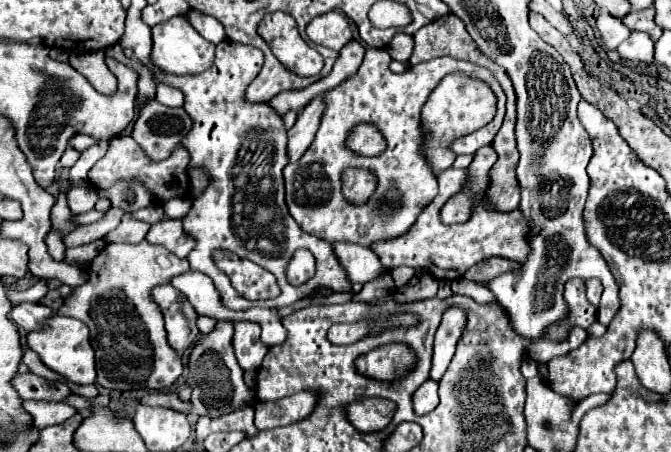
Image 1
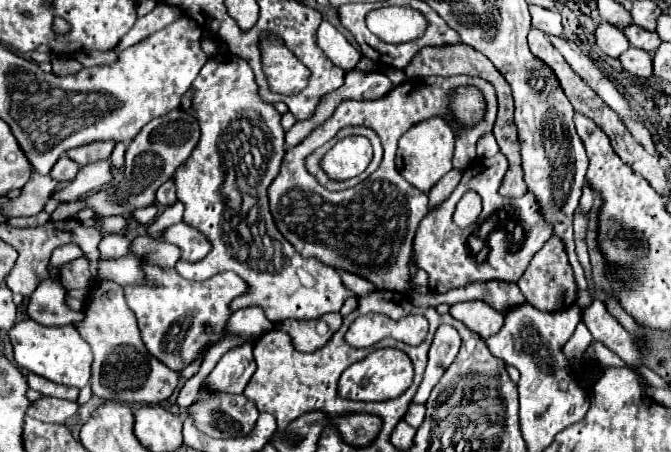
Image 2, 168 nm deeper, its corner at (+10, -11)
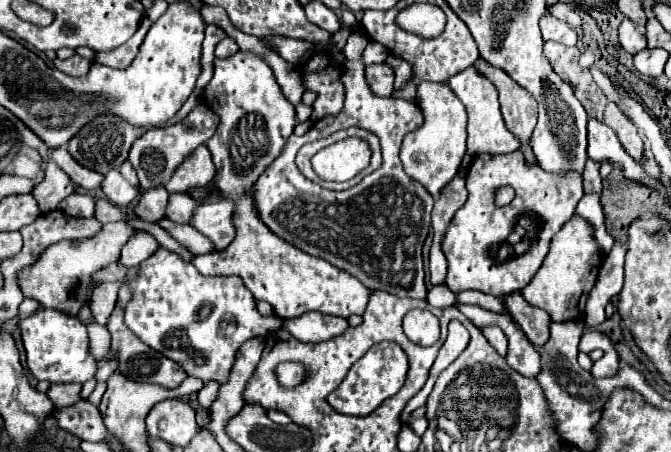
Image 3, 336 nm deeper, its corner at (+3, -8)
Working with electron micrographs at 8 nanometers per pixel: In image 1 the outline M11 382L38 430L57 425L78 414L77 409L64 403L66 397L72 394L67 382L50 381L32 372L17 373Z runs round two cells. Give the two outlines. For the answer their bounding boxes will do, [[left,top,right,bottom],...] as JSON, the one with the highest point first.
[[11,372,72,403],[23,400,78,430]]

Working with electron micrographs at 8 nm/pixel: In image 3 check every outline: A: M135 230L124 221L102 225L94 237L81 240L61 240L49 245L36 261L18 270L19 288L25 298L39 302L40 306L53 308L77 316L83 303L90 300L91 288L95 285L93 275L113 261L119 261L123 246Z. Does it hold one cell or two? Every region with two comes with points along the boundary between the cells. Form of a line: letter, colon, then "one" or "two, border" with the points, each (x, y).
A: one

